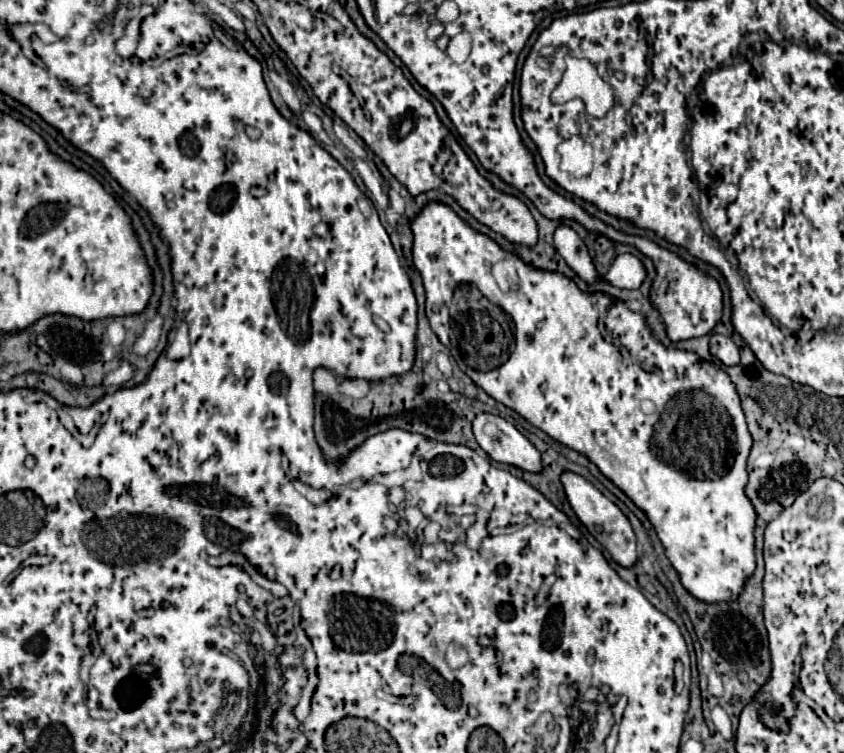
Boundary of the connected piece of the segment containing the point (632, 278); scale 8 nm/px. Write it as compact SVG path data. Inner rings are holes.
M622 253L614 259L614 265L604 279L610 283L620 283L622 289L638 289L646 279L646 269L636 255Z

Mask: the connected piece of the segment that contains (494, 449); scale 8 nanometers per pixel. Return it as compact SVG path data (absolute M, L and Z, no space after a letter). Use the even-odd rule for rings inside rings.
M482 413L474 419L474 435L478 445L498 463L514 465L522 471L540 473L540 451L508 421L498 415Z

